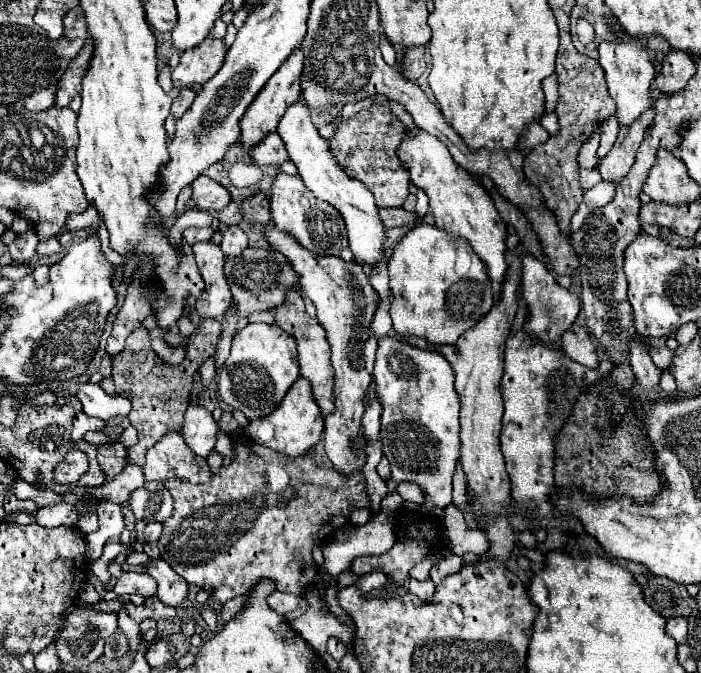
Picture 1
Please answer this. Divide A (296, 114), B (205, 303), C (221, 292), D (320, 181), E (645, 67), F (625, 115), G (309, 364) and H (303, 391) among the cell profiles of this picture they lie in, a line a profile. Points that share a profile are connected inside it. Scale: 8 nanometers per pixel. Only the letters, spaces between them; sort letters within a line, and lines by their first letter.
A D
B C
E F
G
H

